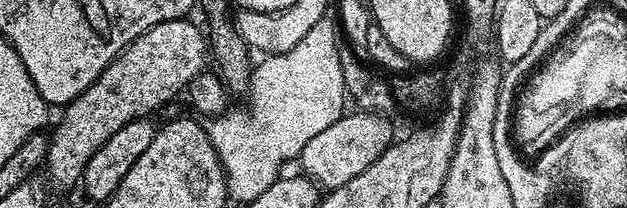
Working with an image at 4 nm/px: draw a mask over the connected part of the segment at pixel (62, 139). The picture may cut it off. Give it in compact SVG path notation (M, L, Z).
M183 17L181 19L173 19L172 21L160 21L160 25L152 25L144 33L140 33L128 44L126 50L120 52L111 63L106 66L100 73L100 77L96 77L96 81L92 85L88 85L88 89L84 89L84 93L80 93L80 97L76 97L72 102L65 104L64 110L66 111L62 115L62 120L58 123L58 128L55 129L54 135L49 136L50 149L46 152L45 166L50 167L50 179L49 182L59 187L60 190L66 191L69 187L77 188L82 181L82 174L84 169L88 165L88 161L92 161L92 153L96 153L96 149L100 149L100 145L104 145L104 141L108 141L108 137L112 137L112 133L116 133L116 129L124 129L124 125L128 125L132 121L137 119L144 119L153 116L161 109L161 106L165 102L172 102L179 98L178 94L182 95L187 90L189 83L197 77L198 74L205 72L208 65L206 65L206 59L208 63L208 42L207 36L204 34L203 28L197 27L194 23L189 23L189 18Z

